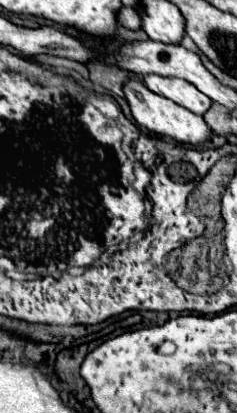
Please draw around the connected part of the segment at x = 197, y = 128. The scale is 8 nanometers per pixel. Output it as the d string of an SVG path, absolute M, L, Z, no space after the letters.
M134 78L124 80L122 90L124 90L126 102L128 102L128 106L130 106L132 118L134 118L140 126L144 126L144 128L148 128L148 130L152 130L152 132L156 132L156 134L170 136L170 138L174 138L174 140L178 140L178 142L186 142L186 144L198 144L198 142L208 140L208 138L212 136L212 130L208 128L208 124L204 122L202 116L196 116L196 114L192 114L190 110L174 104L172 100L162 98L162 96L150 92L140 80L134 80Z

